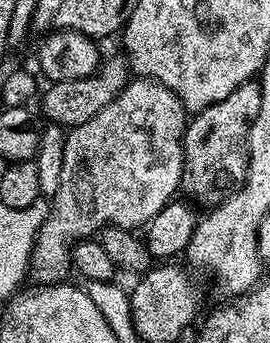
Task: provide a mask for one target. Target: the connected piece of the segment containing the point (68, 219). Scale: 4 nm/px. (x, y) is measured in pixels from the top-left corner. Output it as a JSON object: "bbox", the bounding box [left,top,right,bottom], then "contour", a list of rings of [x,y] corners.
{"bbox":[30,77,187,285],"contour":[[[134,77],[118,94],[116,101],[104,105],[92,121],[69,128],[62,147],[64,161],[60,169],[60,185],[53,188],[50,211],[46,214],[44,225],[40,225],[34,251],[30,255],[30,271],[35,284],[53,285],[67,278],[71,270],[70,248],[79,239],[97,236],[103,227],[122,227],[125,231],[145,228],[172,202],[182,186],[185,165],[182,143],[187,122],[186,106],[176,93],[172,93],[172,89],[154,79]]]}

